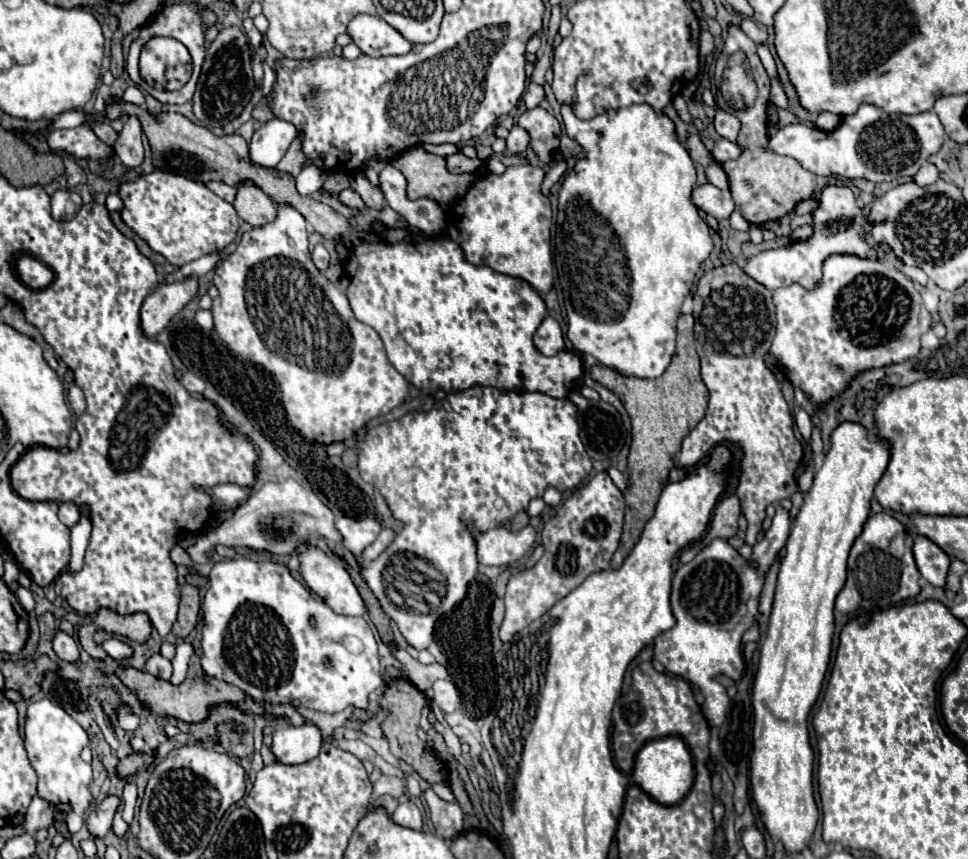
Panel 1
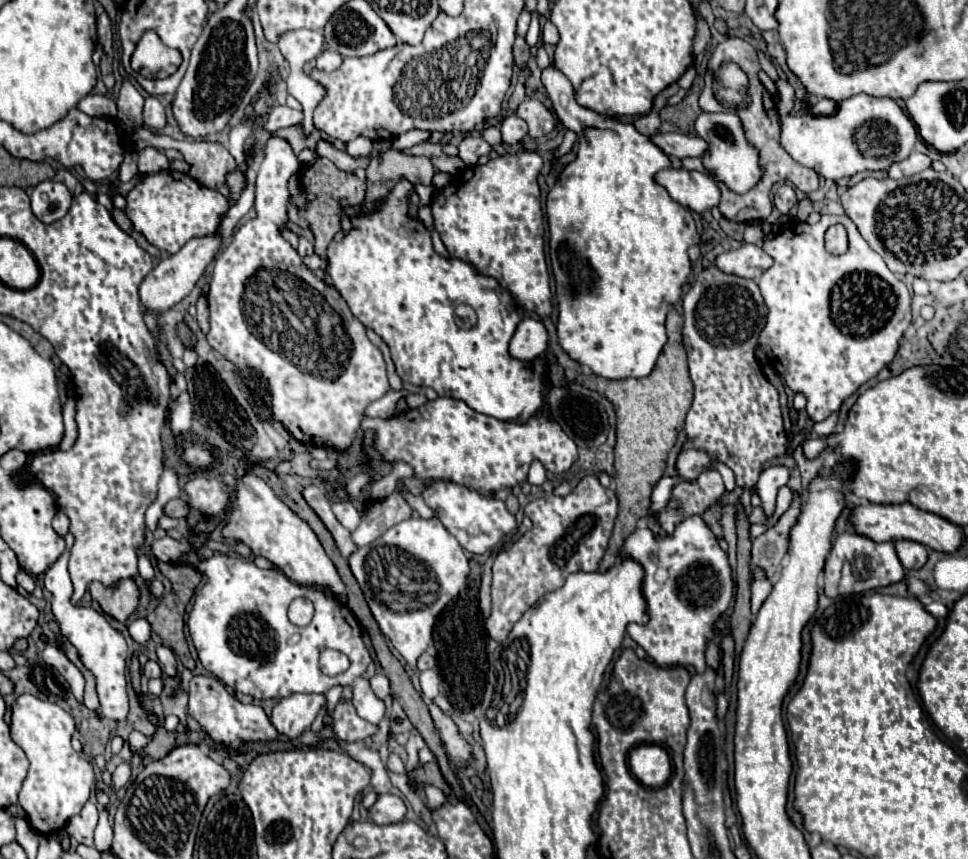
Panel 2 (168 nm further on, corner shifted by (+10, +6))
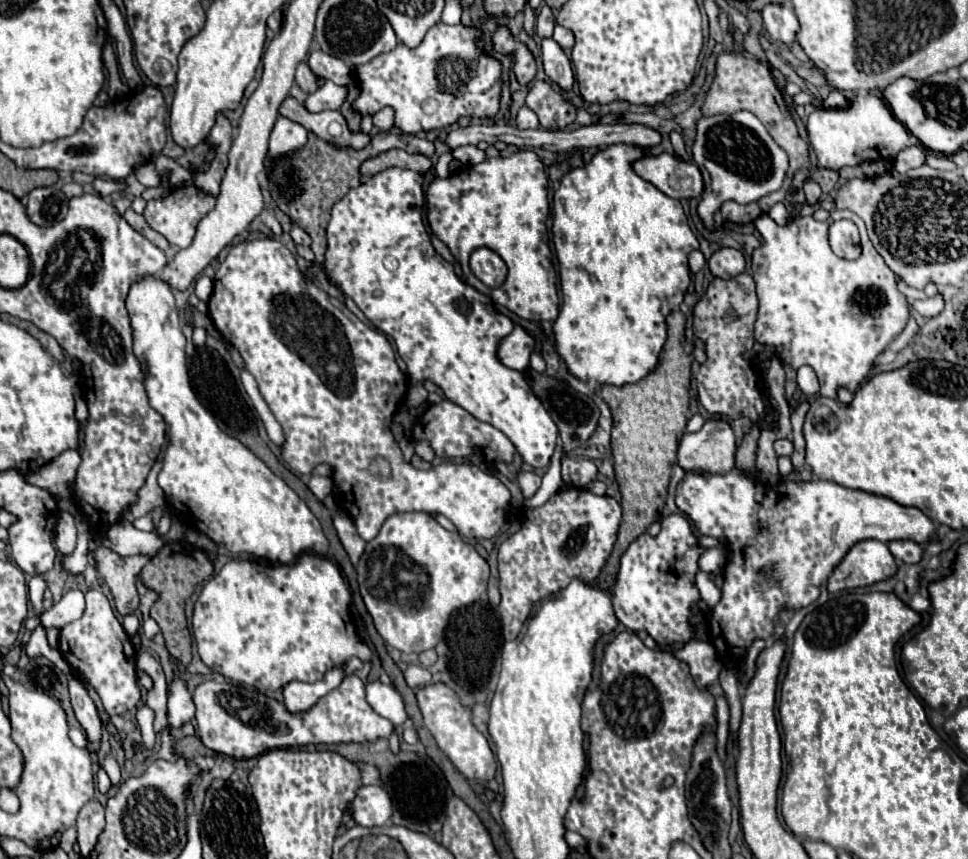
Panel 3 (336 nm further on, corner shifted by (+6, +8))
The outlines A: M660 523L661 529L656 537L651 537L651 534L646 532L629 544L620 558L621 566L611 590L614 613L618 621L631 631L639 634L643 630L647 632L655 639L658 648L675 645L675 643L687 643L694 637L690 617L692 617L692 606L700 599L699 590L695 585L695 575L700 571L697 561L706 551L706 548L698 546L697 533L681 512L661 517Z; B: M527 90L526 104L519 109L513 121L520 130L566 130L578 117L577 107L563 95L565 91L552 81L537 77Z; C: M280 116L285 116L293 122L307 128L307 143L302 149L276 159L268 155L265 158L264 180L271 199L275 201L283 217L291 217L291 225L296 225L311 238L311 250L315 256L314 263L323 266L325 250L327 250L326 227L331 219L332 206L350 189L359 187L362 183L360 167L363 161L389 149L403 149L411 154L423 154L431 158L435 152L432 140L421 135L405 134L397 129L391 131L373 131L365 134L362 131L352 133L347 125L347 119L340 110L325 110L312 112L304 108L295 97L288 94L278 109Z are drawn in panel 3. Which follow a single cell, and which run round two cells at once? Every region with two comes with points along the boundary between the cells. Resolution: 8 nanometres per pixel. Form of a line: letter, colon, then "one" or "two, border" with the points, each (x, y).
A: one
B: two, border (525, 106), (528, 106), (536, 114), (540, 127)
C: two, border (308, 132), (313, 132), (329, 143), (352, 148), (361, 148), (367, 144), (370, 134)

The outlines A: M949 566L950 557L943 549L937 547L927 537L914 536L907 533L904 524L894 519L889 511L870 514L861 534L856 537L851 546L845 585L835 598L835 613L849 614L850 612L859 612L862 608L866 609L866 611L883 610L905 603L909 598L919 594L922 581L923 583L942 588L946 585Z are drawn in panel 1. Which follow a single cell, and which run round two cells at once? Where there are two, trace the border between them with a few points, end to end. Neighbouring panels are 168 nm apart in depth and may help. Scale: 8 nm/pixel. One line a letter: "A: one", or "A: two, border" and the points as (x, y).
A: two, border (914, 536), (911, 547), (912, 557), (921, 581)

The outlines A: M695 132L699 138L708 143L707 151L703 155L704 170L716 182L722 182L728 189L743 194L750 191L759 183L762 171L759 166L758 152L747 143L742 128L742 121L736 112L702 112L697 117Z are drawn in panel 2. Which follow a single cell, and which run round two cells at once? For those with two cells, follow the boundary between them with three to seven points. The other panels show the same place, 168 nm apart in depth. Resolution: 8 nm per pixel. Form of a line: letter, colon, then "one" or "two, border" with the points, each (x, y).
A: one

